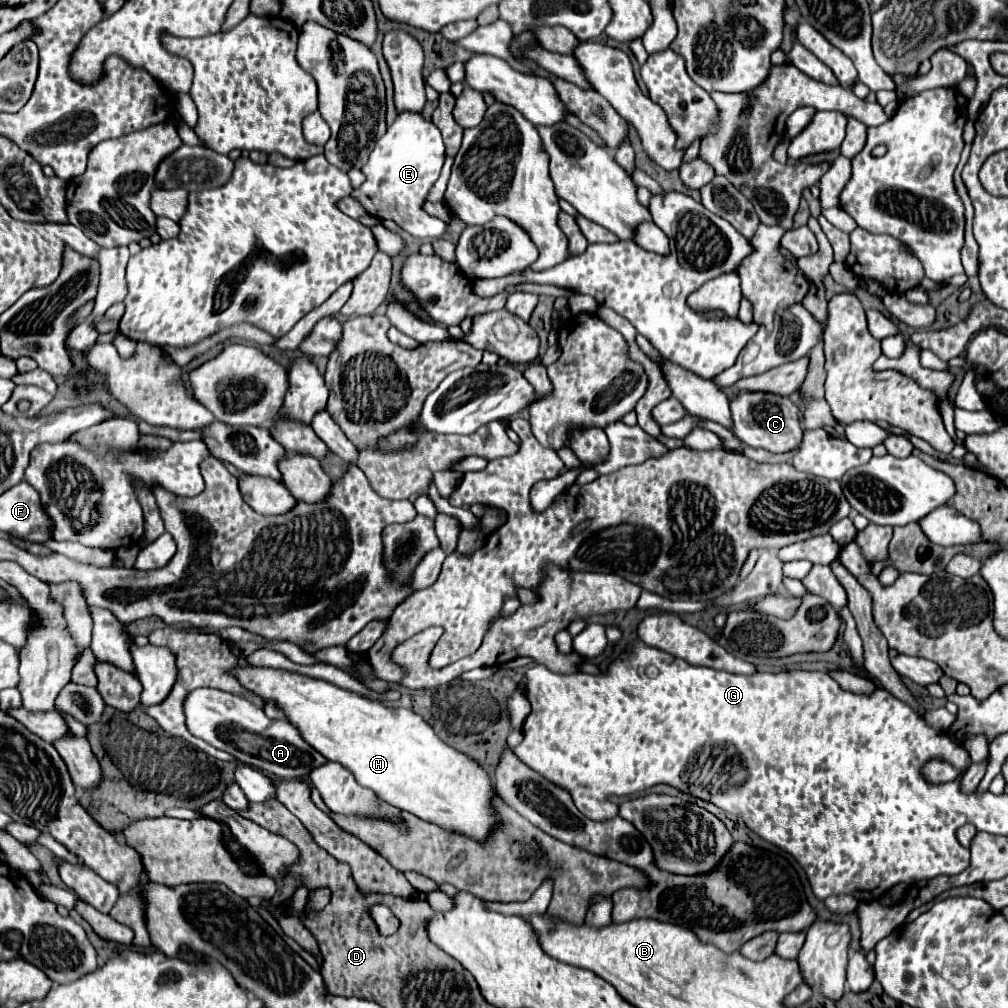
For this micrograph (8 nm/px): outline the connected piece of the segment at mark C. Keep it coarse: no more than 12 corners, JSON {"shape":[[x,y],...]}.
{"shape":[[739,391],[735,435],[771,453],[803,439],[797,405],[783,395]]}

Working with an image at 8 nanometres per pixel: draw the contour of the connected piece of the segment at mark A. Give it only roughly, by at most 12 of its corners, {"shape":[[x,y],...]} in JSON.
{"shape":[[211,687],[187,695],[189,731],[277,779],[327,759],[289,721]]}

